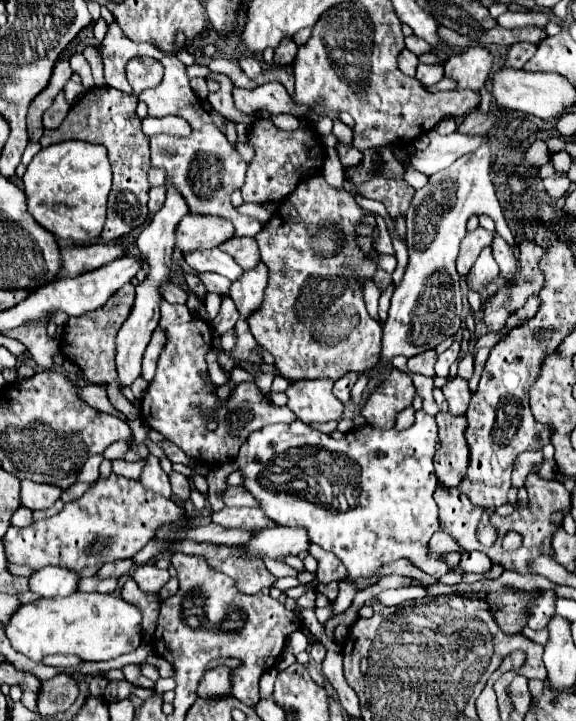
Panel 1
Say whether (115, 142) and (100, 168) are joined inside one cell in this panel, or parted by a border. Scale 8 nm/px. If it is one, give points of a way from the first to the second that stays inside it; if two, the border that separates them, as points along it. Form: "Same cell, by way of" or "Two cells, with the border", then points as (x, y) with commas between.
Two cells, with the border (43, 147), (68, 140), (83, 140), (94, 144), (103, 144), (108, 149), (113, 180), (107, 201), (107, 218), (98, 240)

